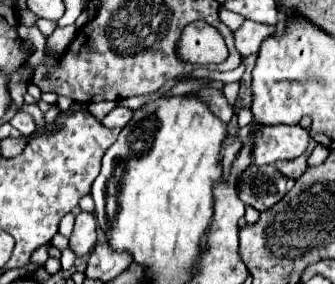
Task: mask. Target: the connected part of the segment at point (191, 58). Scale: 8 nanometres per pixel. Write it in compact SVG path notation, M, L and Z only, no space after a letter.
M202 20L192 22L186 26L180 44L178 54L184 62L198 62L198 64L210 64L210 62L224 62L228 56L224 38L216 28L210 24L204 24Z

